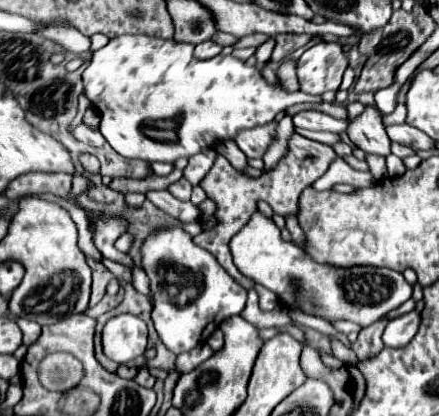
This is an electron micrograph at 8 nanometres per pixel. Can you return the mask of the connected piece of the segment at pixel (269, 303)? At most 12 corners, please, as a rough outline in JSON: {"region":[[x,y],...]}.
{"region":[[256,286],[262,310],[274,310],[278,298],[274,292]]}

